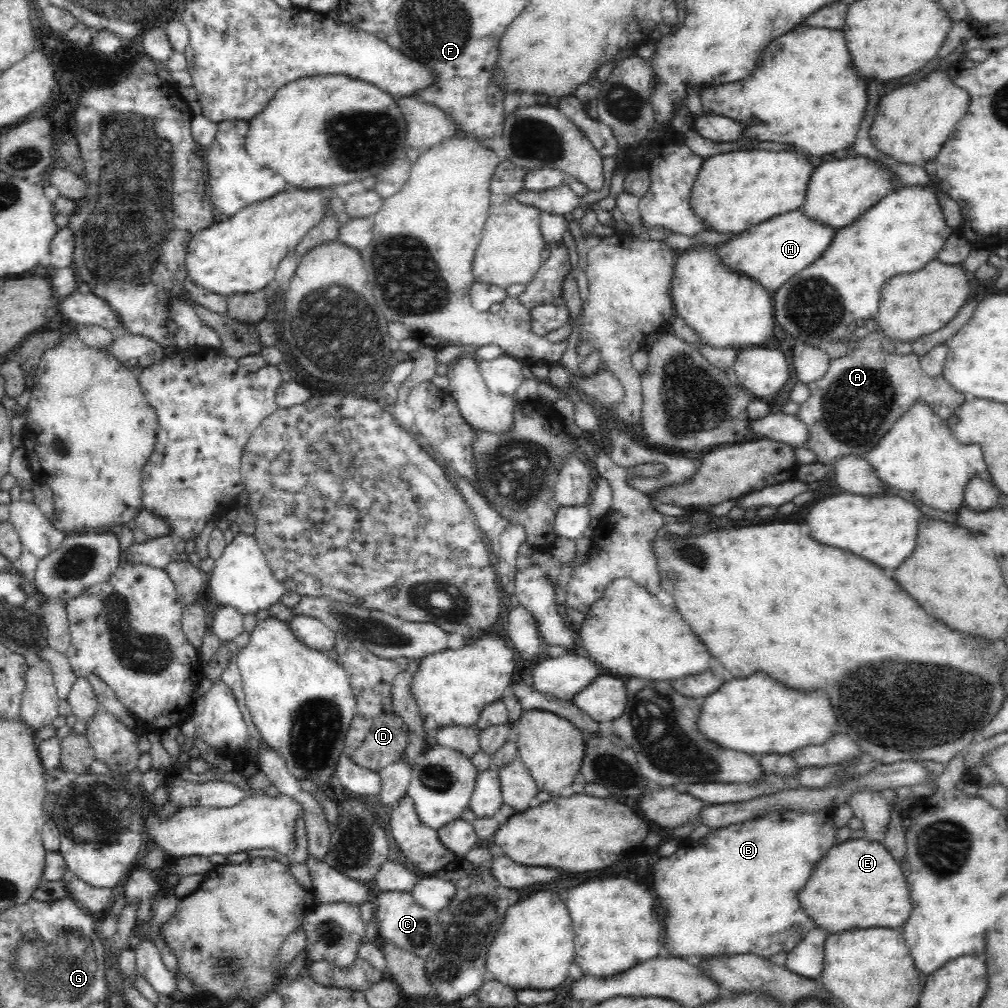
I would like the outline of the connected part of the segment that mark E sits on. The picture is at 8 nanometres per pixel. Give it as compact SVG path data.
M863 834L828 850L797 897L814 924L830 934L852 928L902 927L913 909L900 864L880 840L870 840Z

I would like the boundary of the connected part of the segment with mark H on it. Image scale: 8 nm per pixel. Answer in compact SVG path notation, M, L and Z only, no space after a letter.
M803 208L782 212L738 233L735 238L716 245L719 260L726 266L759 282L774 294L789 278L818 260L828 248L836 228L810 218Z

